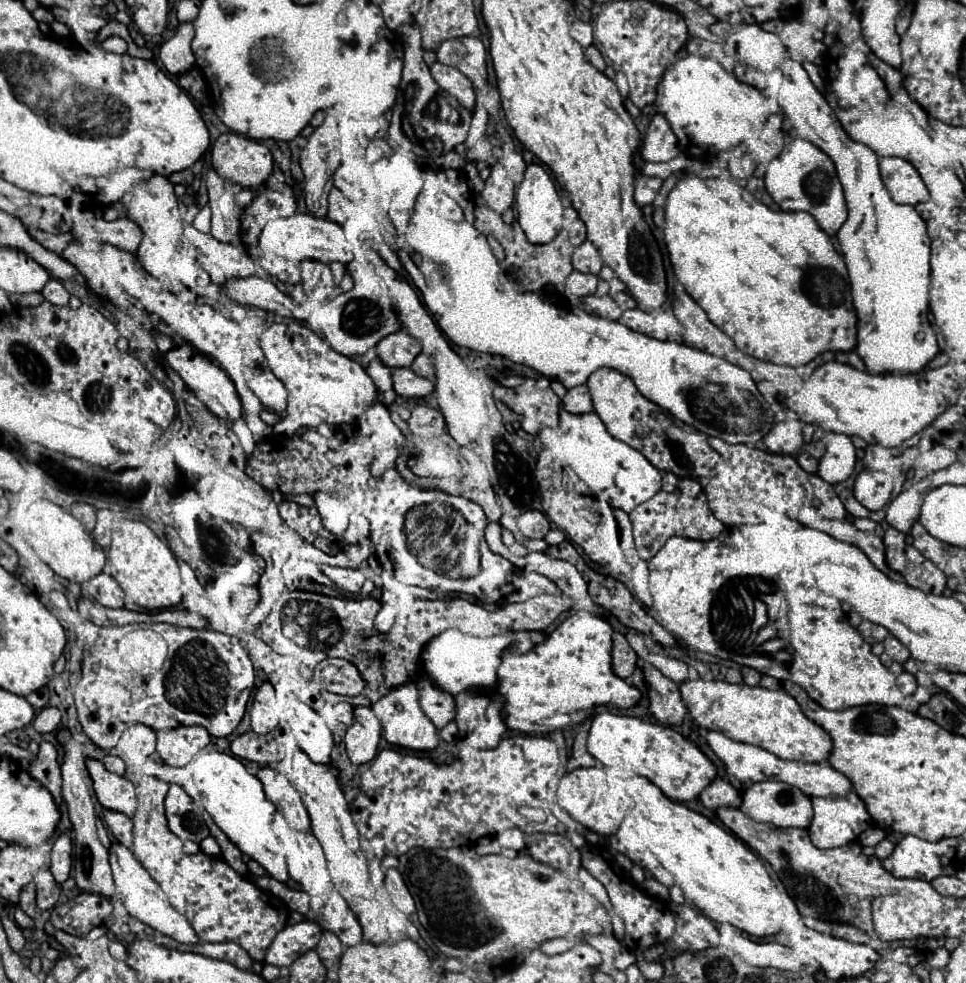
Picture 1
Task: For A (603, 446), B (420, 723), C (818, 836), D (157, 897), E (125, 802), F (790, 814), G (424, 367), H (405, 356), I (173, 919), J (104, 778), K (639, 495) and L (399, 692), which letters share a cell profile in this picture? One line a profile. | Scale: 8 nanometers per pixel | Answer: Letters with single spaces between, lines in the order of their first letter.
A K
B L
C
D I
E J
F
G
H

